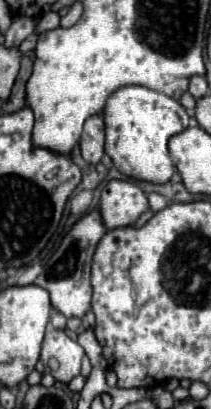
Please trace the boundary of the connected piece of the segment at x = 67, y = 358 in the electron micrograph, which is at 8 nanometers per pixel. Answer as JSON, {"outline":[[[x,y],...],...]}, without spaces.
{"outline":[[[48,330],[46,338],[44,338],[44,346],[42,346],[42,362],[44,366],[48,366],[48,360],[56,358],[58,360],[58,370],[50,370],[46,368],[46,372],[50,372],[58,382],[68,384],[72,378],[76,378],[80,374],[80,364],[84,358],[84,348],[66,336],[64,330]]]}

